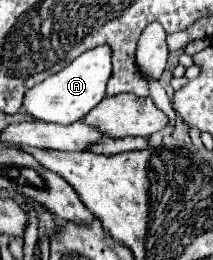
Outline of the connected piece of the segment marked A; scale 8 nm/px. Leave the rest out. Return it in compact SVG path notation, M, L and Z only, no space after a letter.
M109 44L95 46L81 56L77 56L69 66L61 72L49 76L45 82L35 84L23 100L23 108L41 122L55 122L55 124L73 124L81 120L89 110L93 110L105 98L105 84L111 74L111 48Z

